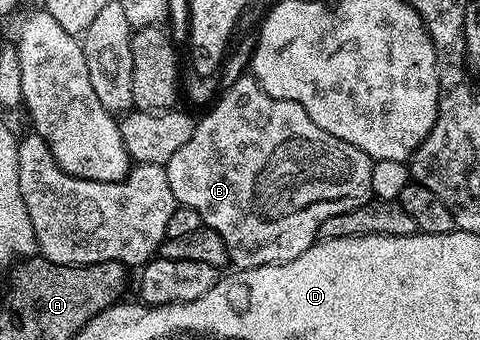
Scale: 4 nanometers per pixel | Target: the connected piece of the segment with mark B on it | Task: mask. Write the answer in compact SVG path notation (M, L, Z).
M245 75L238 81L231 82L229 90L225 94L223 93L212 102L211 108L208 110L210 113L197 121L195 131L191 135L191 139L187 139L187 144L179 147L179 151L175 151L175 155L171 155L165 170L167 171L167 183L171 183L171 191L175 195L177 204L191 207L191 211L195 211L199 215L202 226L215 231L219 235L219 239L223 239L223 247L227 249L229 261L232 264L235 263L234 266L237 269L278 265L303 255L303 251L307 251L307 247L311 247L313 242L318 240L319 227L324 221L331 219L331 215L343 215L343 211L351 211L355 207L366 205L371 200L373 197L371 191L373 158L368 157L363 151L359 151L359 147L351 147L351 143L343 143L343 139L335 139L335 135L327 135L327 131L323 131L323 127L311 123L311 115L307 115L307 111L303 111L303 107L299 107L299 103L287 99L275 99L271 95L267 95L267 91L263 91L263 87L259 87L259 83L252 75Z

